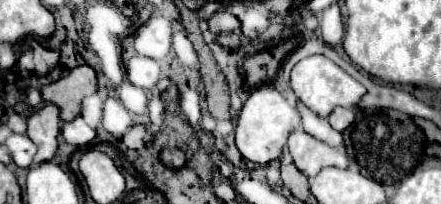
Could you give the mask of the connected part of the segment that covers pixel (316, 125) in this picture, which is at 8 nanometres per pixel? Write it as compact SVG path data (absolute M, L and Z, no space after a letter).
M298 101L298 111L300 111L300 115L302 115L302 127L304 127L306 133L310 133L312 137L318 137L318 141L324 141L324 143L334 145L334 147L338 147L338 145L344 143L342 133L334 131L326 119L318 117L316 113L312 113L312 111L310 111L308 107L304 107L300 101Z

